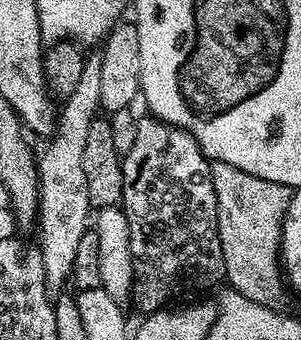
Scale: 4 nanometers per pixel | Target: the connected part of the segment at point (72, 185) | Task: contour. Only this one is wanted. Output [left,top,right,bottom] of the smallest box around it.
[37,54,101,290]

